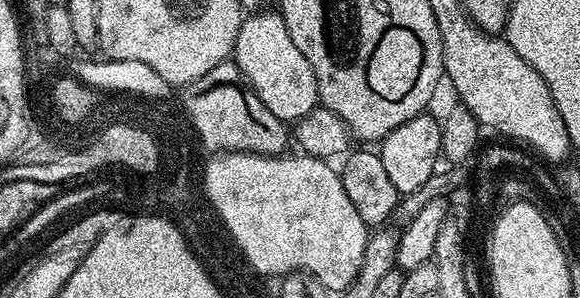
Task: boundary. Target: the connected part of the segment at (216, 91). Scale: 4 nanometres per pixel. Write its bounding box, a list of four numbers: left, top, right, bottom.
[179,61,286,155]

